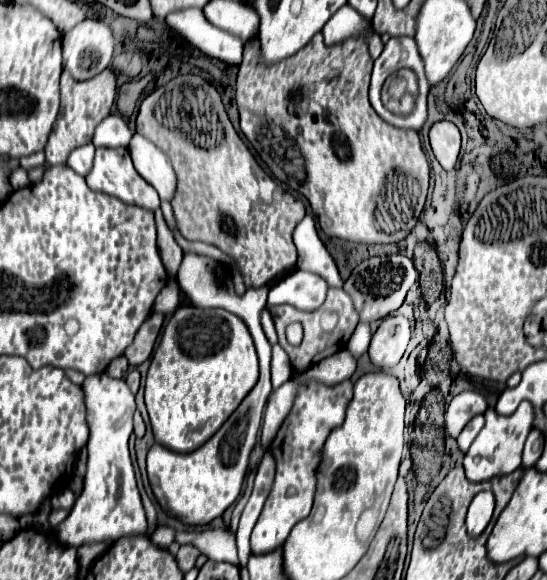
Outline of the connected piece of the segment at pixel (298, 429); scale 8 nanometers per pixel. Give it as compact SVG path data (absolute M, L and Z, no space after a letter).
M346 380L336 386L324 386L318 382L308 382L300 388L292 412L284 420L278 436L272 442L272 452L276 456L276 478L272 492L264 504L264 510L252 530L252 552L266 554L284 544L296 522L306 518L312 508L312 498L316 490L314 470L318 466L320 450L328 438L328 432L344 422L346 406L352 398L352 382Z

